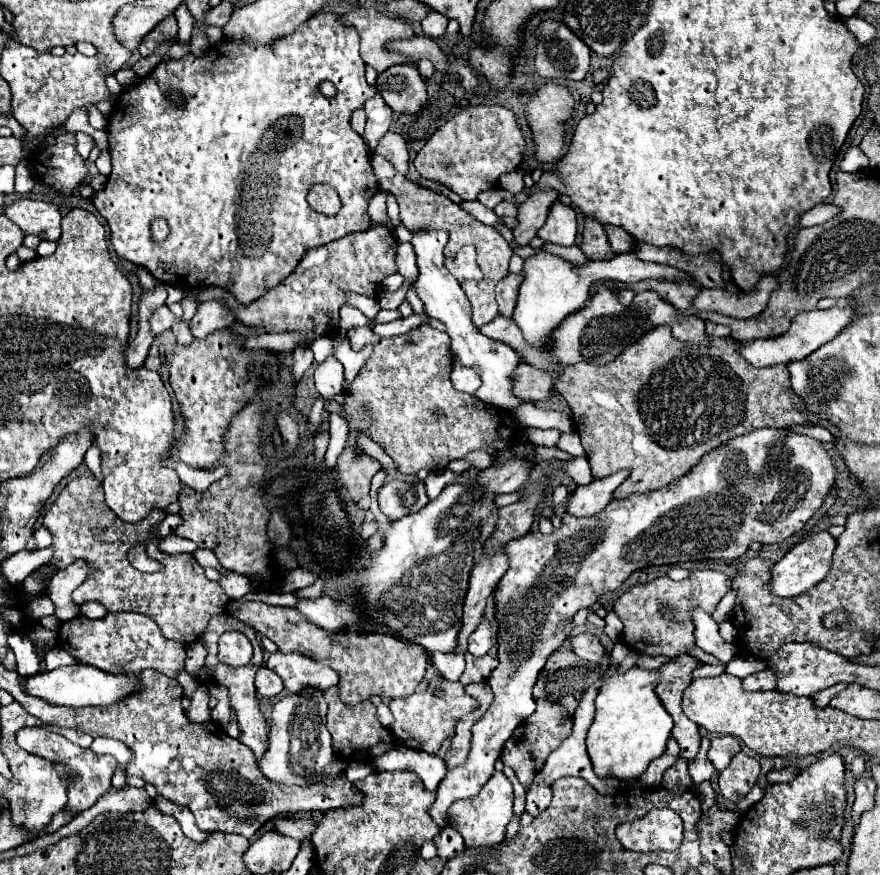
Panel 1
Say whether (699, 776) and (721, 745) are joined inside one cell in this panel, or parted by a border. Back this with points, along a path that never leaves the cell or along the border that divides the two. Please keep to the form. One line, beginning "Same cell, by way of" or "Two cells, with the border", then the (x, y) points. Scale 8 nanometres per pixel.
Two cells, with the border (711, 740), (711, 746), (708, 750), (707, 757), (708, 760), (710, 760), (710, 762), (714, 765), (714, 768), (717, 771)

